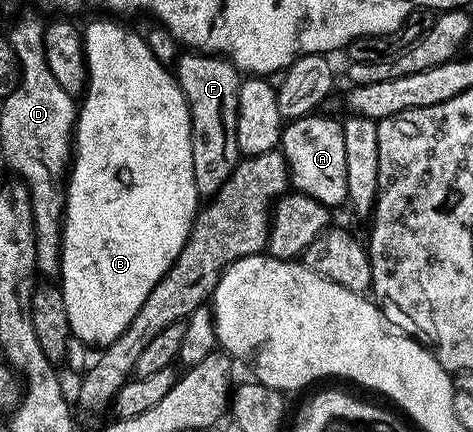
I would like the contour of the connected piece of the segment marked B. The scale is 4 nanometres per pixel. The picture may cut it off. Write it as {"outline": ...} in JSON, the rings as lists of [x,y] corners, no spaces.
{"outline":[[[107,18],[111,20],[91,20],[87,24],[87,29],[82,29],[81,35],[85,45],[87,54],[87,86],[81,97],[81,103],[77,108],[77,123],[73,129],[73,159],[69,164],[69,179],[65,184],[65,199],[63,202],[63,234],[59,237],[59,259],[61,261],[61,277],[63,276],[63,284],[61,283],[61,291],[63,293],[63,301],[65,302],[65,310],[69,314],[69,326],[71,327],[70,335],[74,339],[82,342],[84,345],[99,344],[98,346],[106,346],[114,342],[119,335],[129,326],[129,322],[133,322],[133,318],[137,314],[137,310],[141,310],[141,306],[145,302],[145,298],[149,298],[149,294],[153,290],[153,286],[157,286],[157,282],[161,282],[161,278],[169,270],[170,261],[177,258],[177,254],[181,254],[181,250],[185,246],[185,242],[191,233],[191,223],[195,220],[195,214],[201,207],[201,197],[197,190],[197,182],[193,178],[193,146],[191,145],[191,115],[187,109],[187,99],[181,90],[179,81],[176,80],[169,71],[168,65],[157,62],[157,58],[153,58],[152,52],[149,50],[146,39],[142,35],[139,36],[135,32],[130,32],[127,28],[122,28],[120,21],[115,18]]]}

